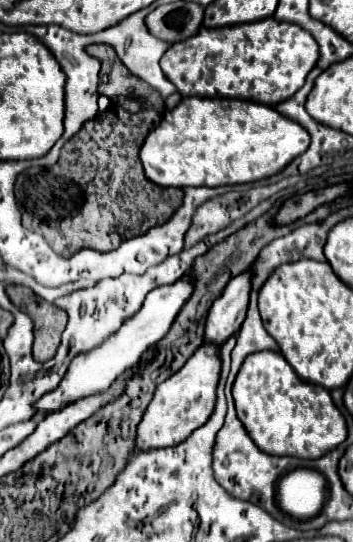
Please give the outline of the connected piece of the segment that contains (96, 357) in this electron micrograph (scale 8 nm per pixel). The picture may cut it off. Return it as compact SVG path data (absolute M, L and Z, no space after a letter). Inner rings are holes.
M185 276L171 286L159 286L155 290L151 290L147 294L143 306L139 308L139 312L133 314L131 318L127 318L127 322L123 322L123 326L115 334L107 336L107 340L103 340L93 350L77 354L71 360L71 366L67 368L67 374L63 376L59 386L55 390L47 392L43 398L39 398L39 402L35 402L37 416L45 416L49 412L59 412L63 406L77 402L79 398L89 398L91 394L103 394L103 390L109 390L111 384L115 382L115 378L121 378L127 370L131 370L131 366L137 366L139 358L143 358L143 354L167 334L171 322L175 320L177 312L187 302L191 292L193 292L193 288L189 284L189 278L185 278Z

